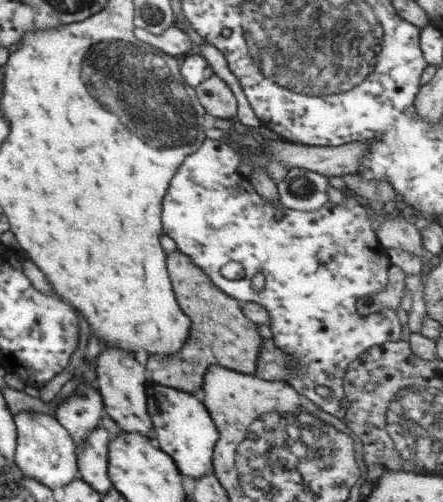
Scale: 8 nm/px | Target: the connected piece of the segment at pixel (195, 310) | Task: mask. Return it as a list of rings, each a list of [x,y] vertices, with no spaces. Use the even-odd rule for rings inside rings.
[[[178,250],[167,256],[167,262],[176,300],[180,308],[192,318],[192,330],[186,346],[178,354],[149,355],[145,368],[150,371],[152,382],[194,393],[201,388],[202,376],[212,364],[228,366],[230,370],[240,370],[244,374],[254,374],[264,338],[258,331],[258,324],[244,315],[241,302],[222,292],[204,270]]]

